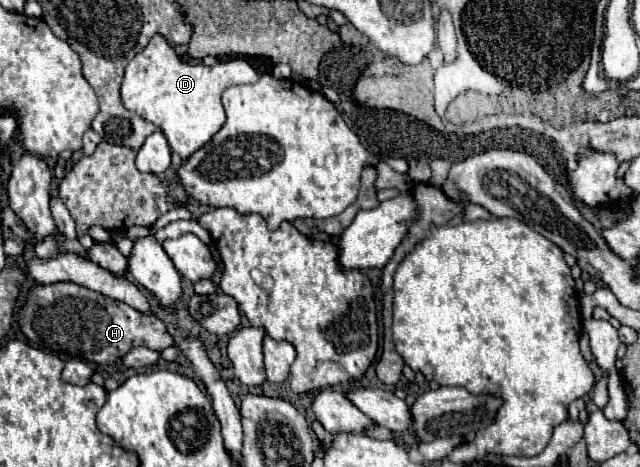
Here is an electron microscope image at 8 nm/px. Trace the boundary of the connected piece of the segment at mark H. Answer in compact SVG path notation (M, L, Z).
M72 282L30 288L26 304L18 310L16 322L22 334L38 348L62 360L82 358L102 366L122 360L132 348L142 344L152 350L164 350L174 344L174 338L156 316L142 316L124 302L106 298L104 294Z

